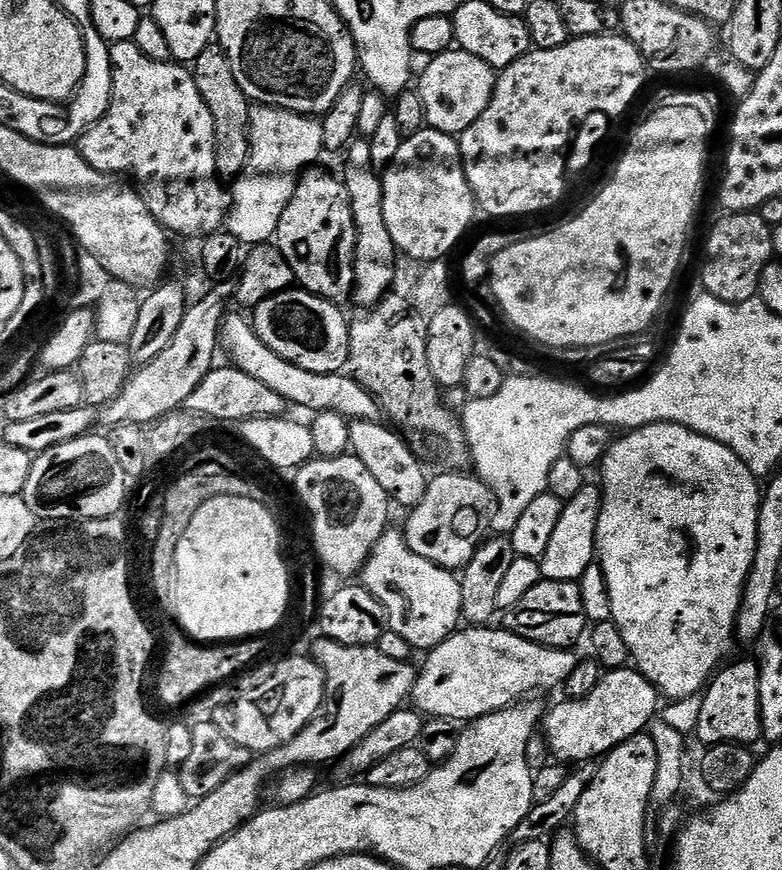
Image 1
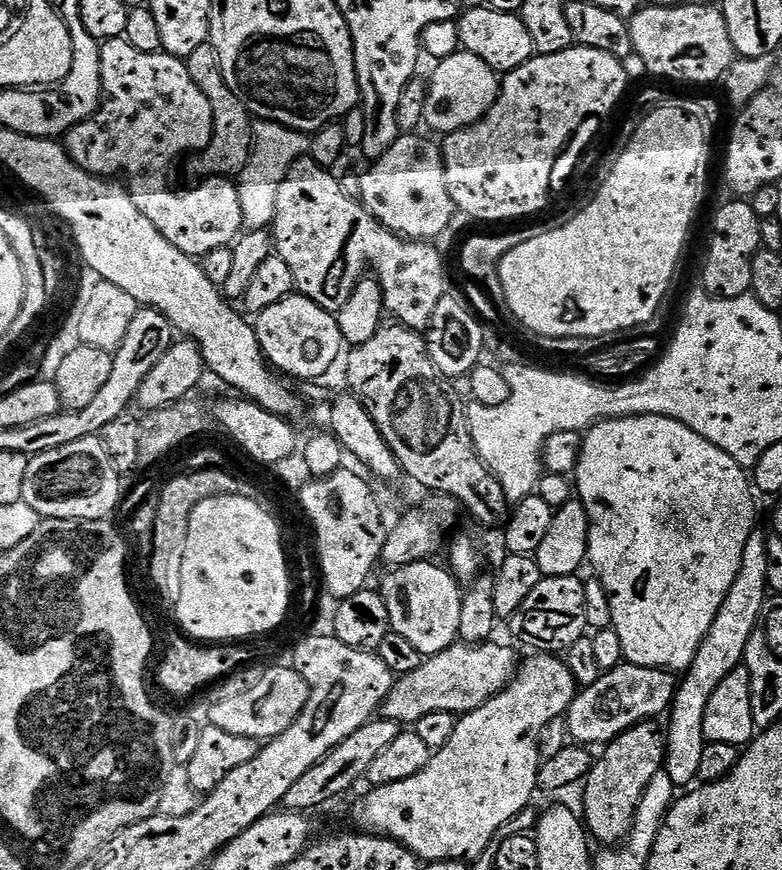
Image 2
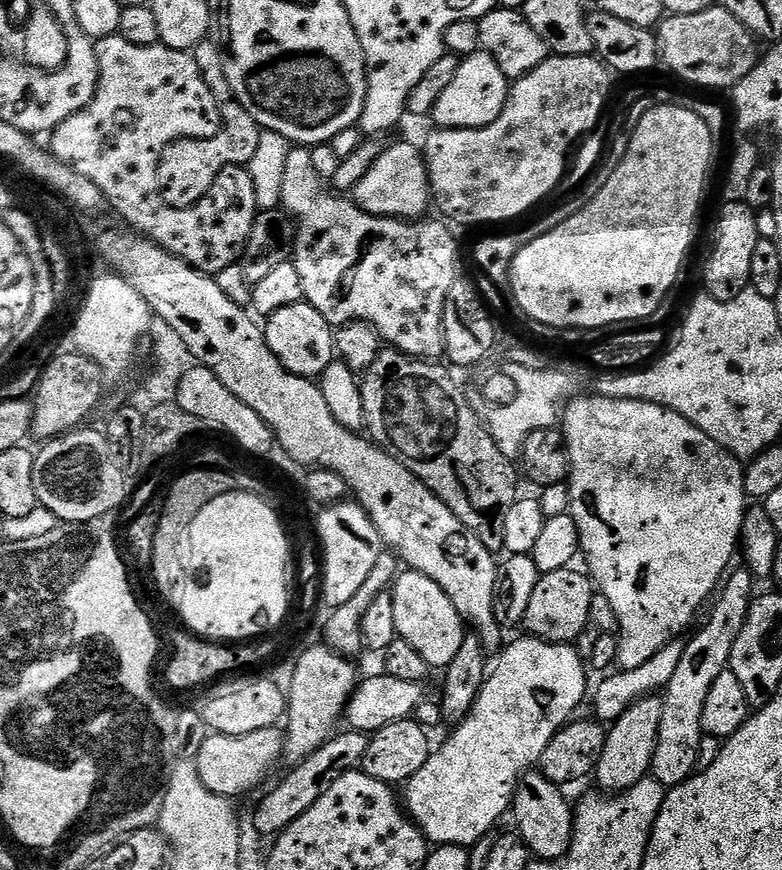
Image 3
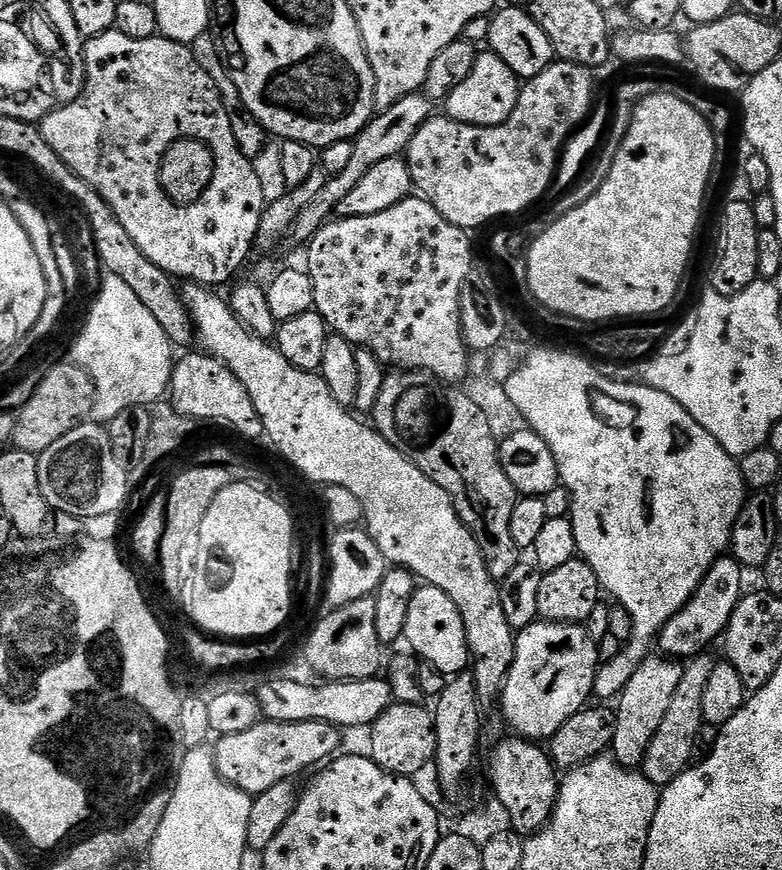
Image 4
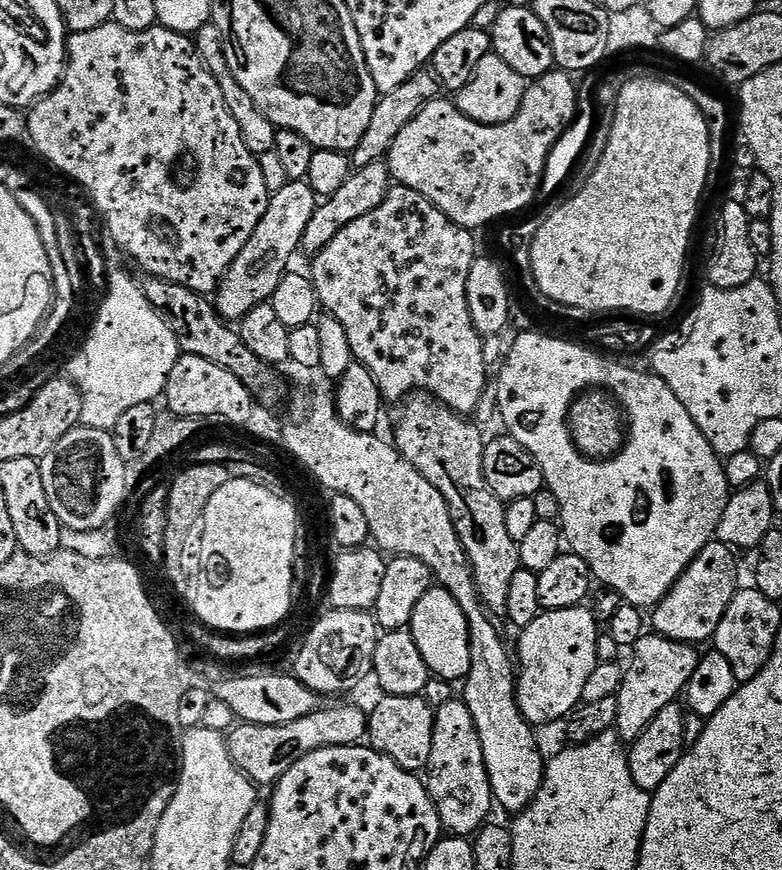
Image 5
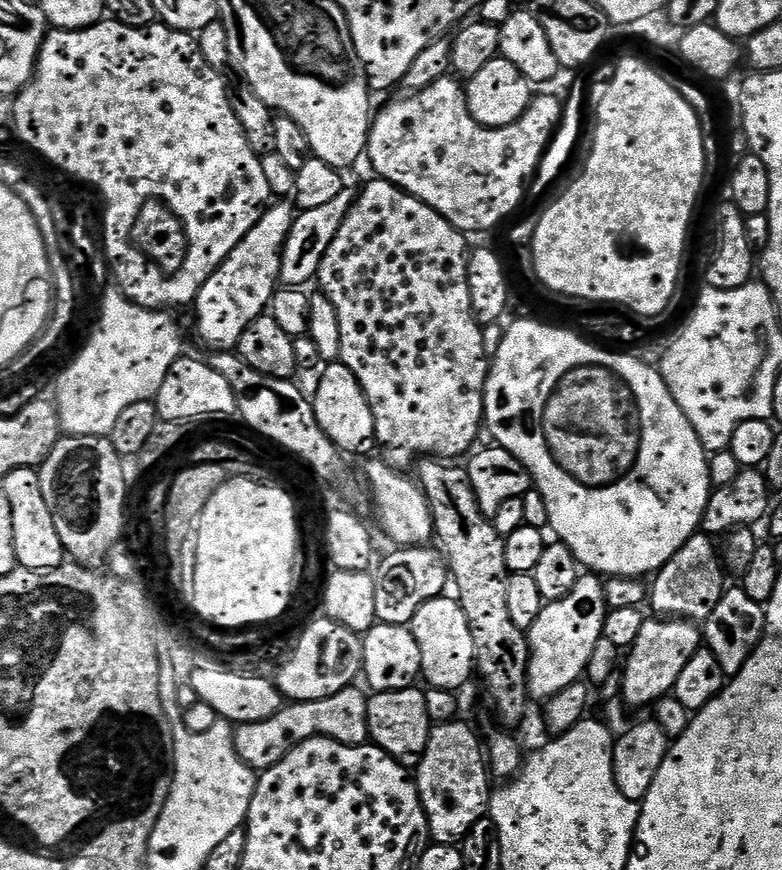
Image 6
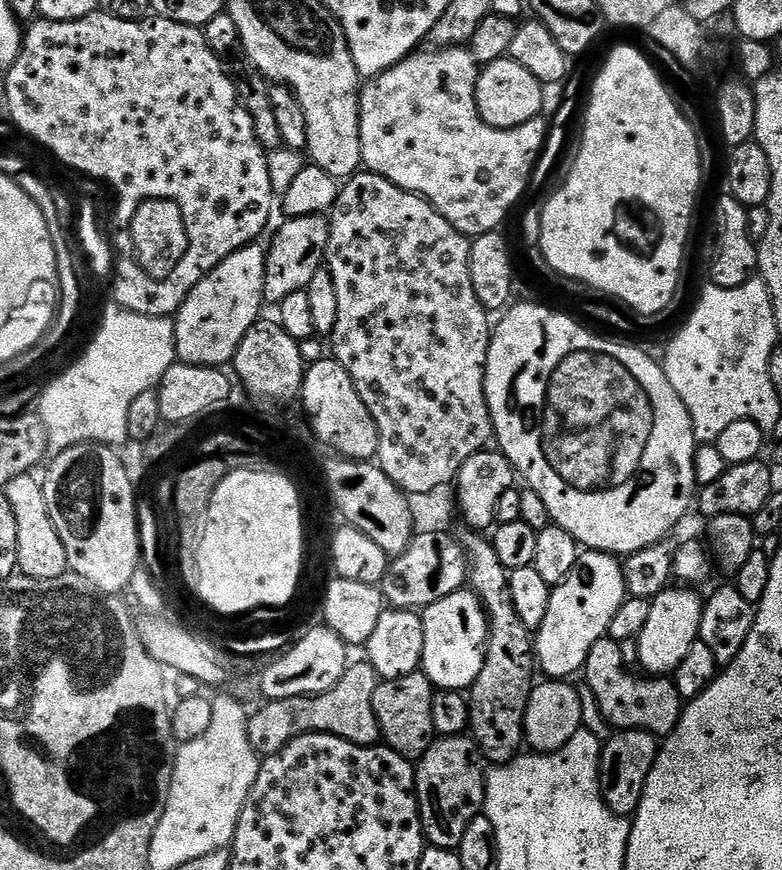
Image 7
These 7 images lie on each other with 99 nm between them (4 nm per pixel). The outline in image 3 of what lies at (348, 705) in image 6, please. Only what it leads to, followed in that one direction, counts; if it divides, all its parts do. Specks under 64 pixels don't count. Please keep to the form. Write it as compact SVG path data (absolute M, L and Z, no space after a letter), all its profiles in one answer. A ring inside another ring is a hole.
M279 727L250 734L210 734L198 750L194 767L202 786L219 796L237 798L252 792L284 760L285 733Z

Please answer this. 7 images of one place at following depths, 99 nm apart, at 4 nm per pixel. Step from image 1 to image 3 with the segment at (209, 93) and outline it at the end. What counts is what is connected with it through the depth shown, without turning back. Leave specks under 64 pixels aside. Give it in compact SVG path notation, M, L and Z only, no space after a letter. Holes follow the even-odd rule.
M206 38L196 45L194 55L198 70L204 75L206 86L216 99L220 111L220 132L208 140L175 140L160 156L158 166L158 190L160 197L172 208L193 208L214 186L218 174L230 166L247 166L258 151L260 123L236 101L234 90L224 73L224 57L217 41Z

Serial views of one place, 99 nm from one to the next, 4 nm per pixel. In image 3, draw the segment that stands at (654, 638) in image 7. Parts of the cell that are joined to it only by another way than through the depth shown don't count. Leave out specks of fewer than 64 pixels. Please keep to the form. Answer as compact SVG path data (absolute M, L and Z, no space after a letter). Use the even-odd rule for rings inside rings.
M659 695L645 696L636 700L607 729L606 746L602 746L602 758L598 758L598 766L594 780L601 784L608 794L627 792L638 782L642 782L652 771L654 750L658 746L658 734L662 726L662 710L664 701Z

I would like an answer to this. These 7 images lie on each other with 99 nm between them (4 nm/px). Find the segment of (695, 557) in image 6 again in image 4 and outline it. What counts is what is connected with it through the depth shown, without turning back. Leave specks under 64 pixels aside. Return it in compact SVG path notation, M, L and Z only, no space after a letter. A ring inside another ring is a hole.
M725 554L712 565L712 569L700 584L700 589L682 606L682 610L668 620L668 627L660 631L658 648L665 657L677 662L687 662L708 650L708 646L719 641L728 627L730 618L738 606L744 588L741 564Z

